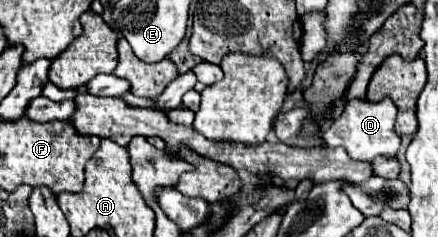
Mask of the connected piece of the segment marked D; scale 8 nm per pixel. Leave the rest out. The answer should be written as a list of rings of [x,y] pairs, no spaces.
[[[384,98],[382,102],[366,102],[366,100],[350,100],[344,108],[342,116],[330,124],[330,128],[322,134],[326,146],[342,146],[352,160],[372,162],[376,156],[396,156],[400,148],[400,136],[394,132],[396,106],[392,100]]]

